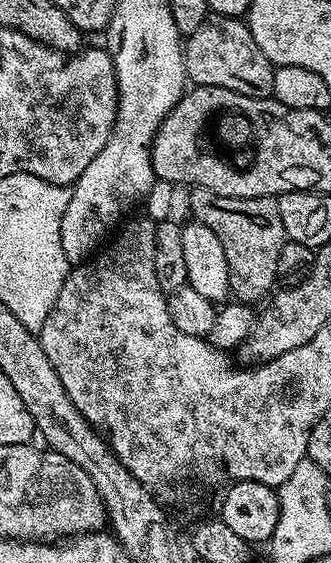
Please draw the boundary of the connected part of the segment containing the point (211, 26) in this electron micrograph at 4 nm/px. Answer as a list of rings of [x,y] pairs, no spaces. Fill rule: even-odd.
[[[214,16],[183,45],[185,76],[194,86],[210,85],[239,91],[239,95],[267,97],[273,92],[274,66],[259,51],[259,43],[251,35],[248,24],[235,17]]]

